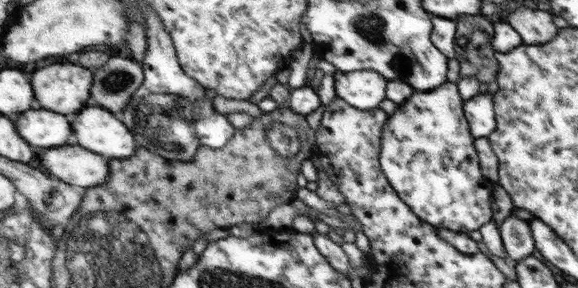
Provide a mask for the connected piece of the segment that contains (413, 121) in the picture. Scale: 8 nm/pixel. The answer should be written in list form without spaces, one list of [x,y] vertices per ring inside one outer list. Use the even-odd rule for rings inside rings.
[[[446,81],[427,91],[414,91],[406,101],[398,105],[394,114],[384,123],[380,144],[379,164],[388,183],[398,196],[423,222],[438,229],[456,233],[478,231],[496,216],[489,199],[496,194],[498,182],[492,182],[480,171],[480,156],[476,150],[476,138],[471,134],[466,117],[465,102],[459,95],[457,84]]]

